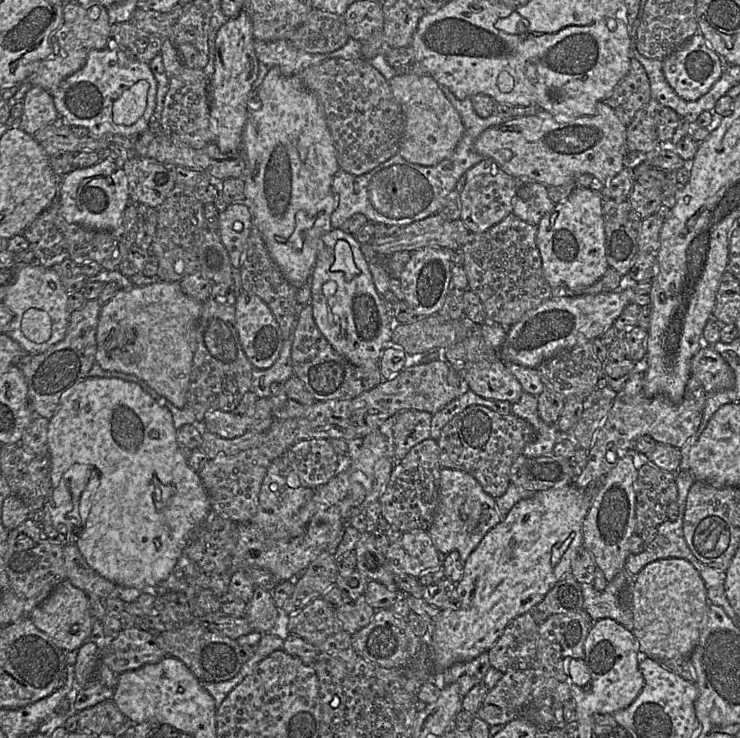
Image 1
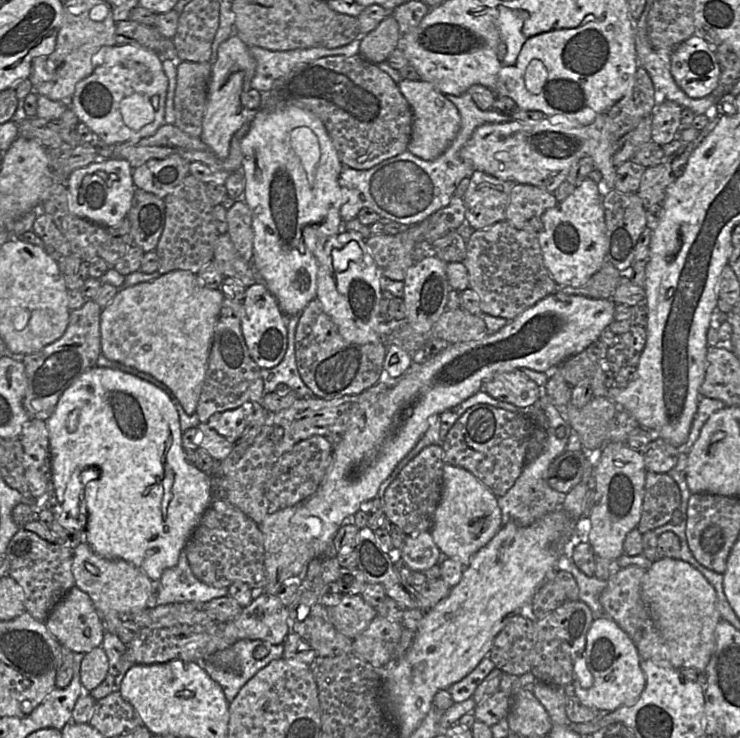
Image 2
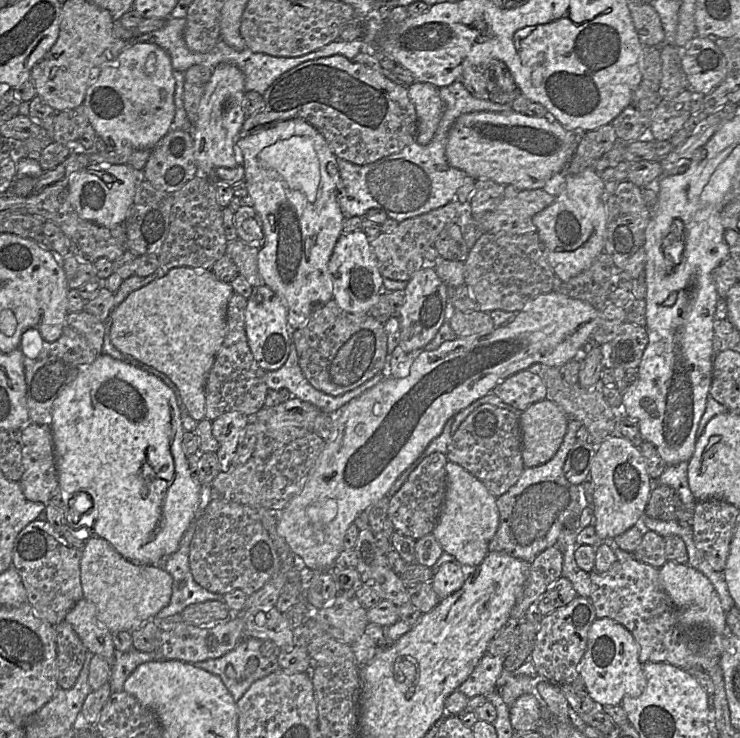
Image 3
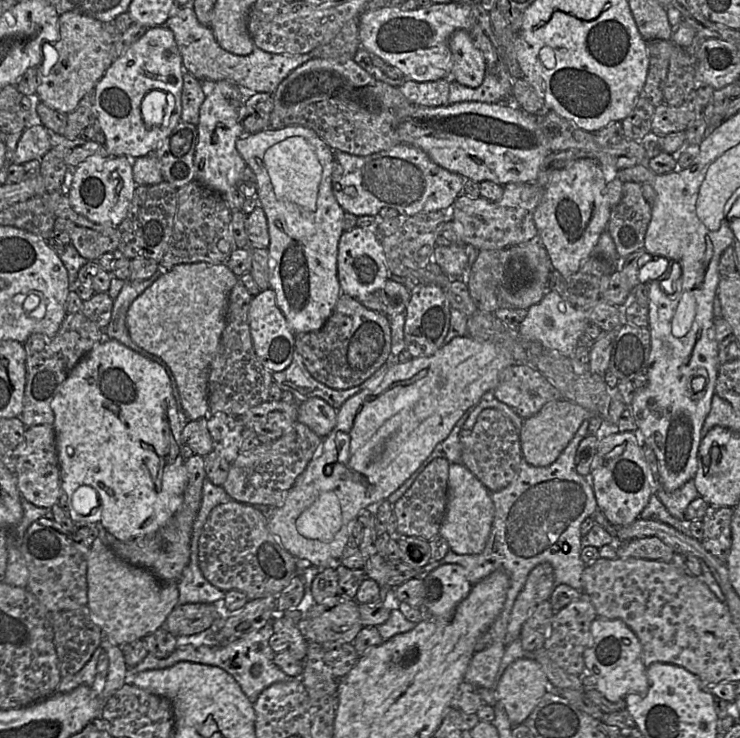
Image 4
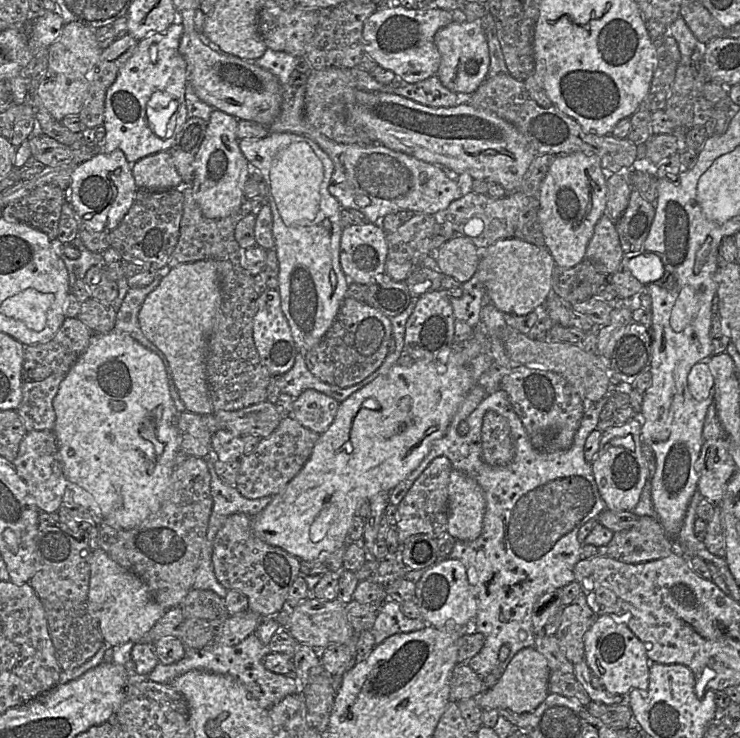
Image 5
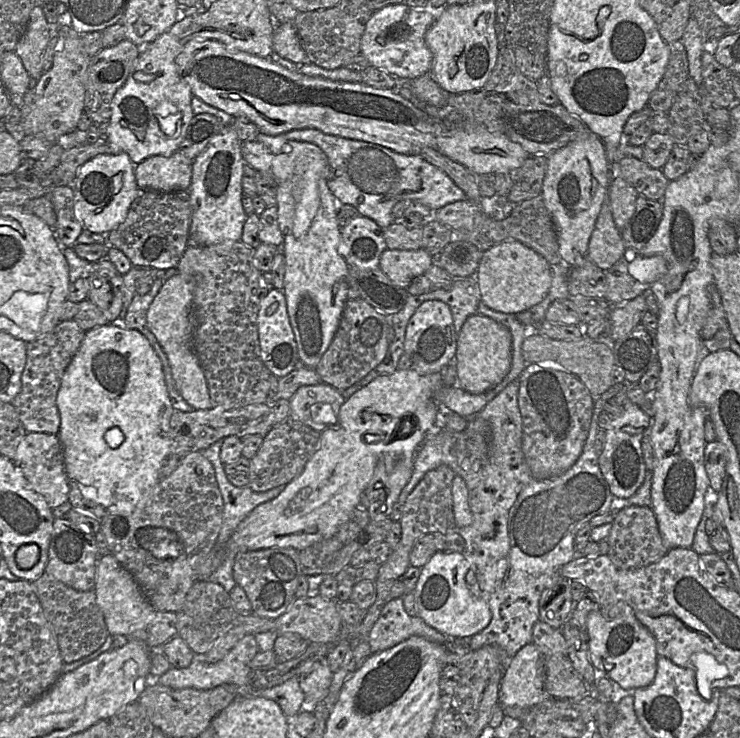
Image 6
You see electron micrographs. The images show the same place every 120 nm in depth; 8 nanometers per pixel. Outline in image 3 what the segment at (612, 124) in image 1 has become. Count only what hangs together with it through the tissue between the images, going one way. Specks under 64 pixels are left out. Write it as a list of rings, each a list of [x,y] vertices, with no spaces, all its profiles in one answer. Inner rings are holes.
[[[515,111],[470,112],[462,114],[449,130],[446,159],[450,166],[463,170],[474,179],[489,179],[519,189],[544,189],[545,184],[569,163],[577,148],[579,132],[567,131],[557,121],[532,117]]]

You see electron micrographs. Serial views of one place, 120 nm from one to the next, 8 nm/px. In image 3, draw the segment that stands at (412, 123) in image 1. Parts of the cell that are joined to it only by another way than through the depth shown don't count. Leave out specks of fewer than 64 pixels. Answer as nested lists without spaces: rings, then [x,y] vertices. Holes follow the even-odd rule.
[[[413,82],[407,86],[408,95],[417,114],[415,141],[427,145],[433,138],[444,112],[439,89],[425,82]]]

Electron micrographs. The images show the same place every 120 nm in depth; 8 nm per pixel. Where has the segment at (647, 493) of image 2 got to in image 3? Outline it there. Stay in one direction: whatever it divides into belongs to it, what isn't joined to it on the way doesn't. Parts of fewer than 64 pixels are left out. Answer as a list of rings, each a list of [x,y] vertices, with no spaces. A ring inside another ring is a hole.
[[[653,482],[645,515],[662,521],[686,521],[688,511],[677,492],[666,485]]]

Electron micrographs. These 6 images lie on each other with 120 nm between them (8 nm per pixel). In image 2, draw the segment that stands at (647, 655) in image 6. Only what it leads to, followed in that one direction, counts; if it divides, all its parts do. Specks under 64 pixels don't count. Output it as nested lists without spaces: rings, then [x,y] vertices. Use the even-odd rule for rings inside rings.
[[[599,617],[593,620],[586,636],[584,658],[593,676],[593,685],[583,688],[577,678],[572,682],[575,696],[582,705],[600,712],[611,712],[637,702],[646,685],[645,674],[640,668],[640,656],[635,643],[612,618]]]

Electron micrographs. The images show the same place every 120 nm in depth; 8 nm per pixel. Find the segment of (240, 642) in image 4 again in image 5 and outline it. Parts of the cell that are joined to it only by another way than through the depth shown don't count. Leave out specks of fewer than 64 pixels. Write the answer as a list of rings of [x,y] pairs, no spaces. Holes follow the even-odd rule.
[[[251,634],[244,641],[232,647],[213,642],[199,650],[186,648],[183,659],[171,665],[159,662],[154,670],[146,676],[146,680],[170,685],[174,679],[191,670],[232,676],[246,686],[260,707],[269,710],[286,696],[297,693],[297,681],[293,673],[277,674],[265,668],[263,659],[269,652],[268,646],[264,645],[256,634]]]

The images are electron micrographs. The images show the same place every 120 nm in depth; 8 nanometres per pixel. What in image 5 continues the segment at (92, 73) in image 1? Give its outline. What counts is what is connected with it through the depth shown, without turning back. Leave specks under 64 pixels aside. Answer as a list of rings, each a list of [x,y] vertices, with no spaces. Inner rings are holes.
[[[172,24],[164,32],[145,37],[138,42],[133,55],[120,68],[116,80],[106,93],[103,122],[106,135],[103,142],[98,142],[101,144],[101,153],[111,154],[121,150],[126,160],[134,164],[146,156],[168,152],[173,146],[177,135],[188,120],[185,104],[186,63],[179,53],[183,32],[182,24]]]

